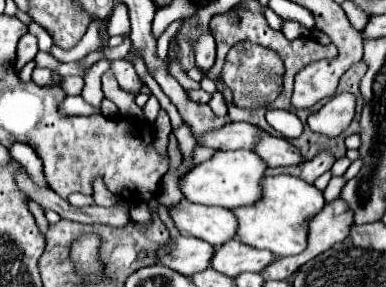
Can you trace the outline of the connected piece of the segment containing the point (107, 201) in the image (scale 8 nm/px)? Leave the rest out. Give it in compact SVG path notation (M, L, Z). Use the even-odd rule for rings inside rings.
M101 178L94 180L93 189L93 198L96 205L102 207L112 207L112 205L116 205L117 196L107 190Z

